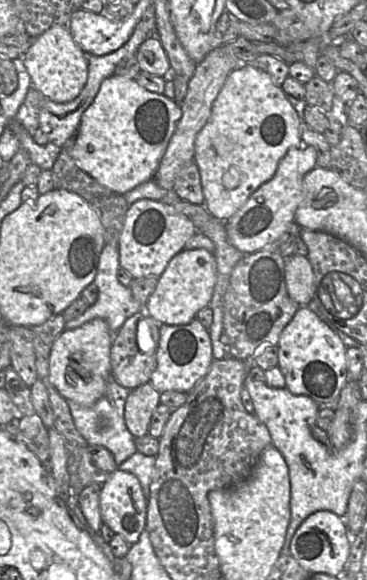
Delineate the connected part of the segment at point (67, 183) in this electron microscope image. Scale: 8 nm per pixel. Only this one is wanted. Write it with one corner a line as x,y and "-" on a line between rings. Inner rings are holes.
75,135
69,138
61,147
62,151
53,165
52,174
55,188
75,193
86,200
94,208
100,218
104,229
105,243
118,247
120,233
123,229
126,213
130,205
124,199
124,196
116,194
99,184
75,163
69,155
69,150
74,142

